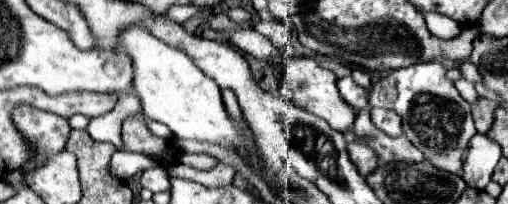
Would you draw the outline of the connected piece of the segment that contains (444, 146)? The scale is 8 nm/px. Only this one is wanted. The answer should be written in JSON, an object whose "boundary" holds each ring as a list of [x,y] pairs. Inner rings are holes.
{"boundary":[[[417,63],[405,69],[389,71],[369,87],[371,107],[383,105],[403,117],[407,139],[429,155],[429,163],[445,171],[461,169],[461,155],[467,141],[477,133],[471,117],[471,105],[459,95],[453,81],[447,77],[447,67],[441,63]]]}

